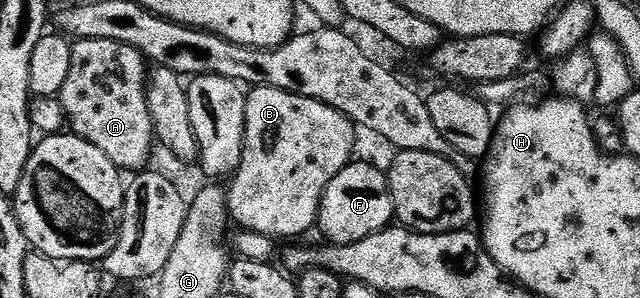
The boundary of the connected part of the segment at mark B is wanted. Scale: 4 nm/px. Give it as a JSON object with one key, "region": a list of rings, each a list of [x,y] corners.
{"region":[[[274,87],[252,88],[245,96],[245,140],[243,141],[241,164],[239,165],[237,174],[232,176],[231,182],[227,187],[230,220],[232,220],[238,228],[270,235],[275,241],[282,241],[281,239],[293,241],[296,240],[293,239],[296,235],[305,235],[309,230],[312,232],[317,225],[317,214],[321,208],[321,198],[327,189],[327,185],[331,185],[333,178],[354,158],[353,146],[357,143],[357,134],[359,134],[359,131],[355,124],[353,124],[343,113],[331,109],[331,105],[320,103],[314,99],[308,99],[302,95],[296,95],[290,91],[275,89]]]}

